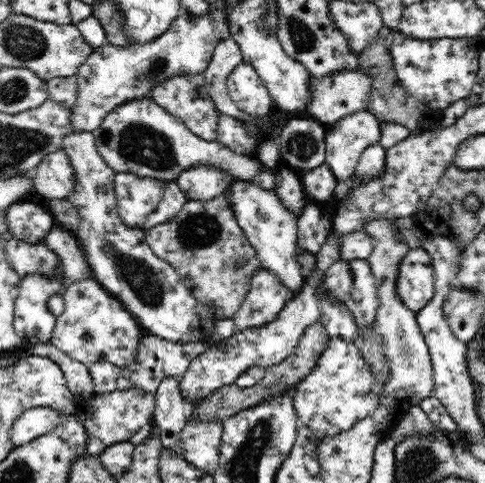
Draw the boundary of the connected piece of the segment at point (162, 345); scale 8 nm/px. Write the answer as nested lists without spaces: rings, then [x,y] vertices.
[[[146,331],[142,332],[140,337],[140,346],[138,346],[138,352],[134,356],[134,362],[127,367],[122,367],[121,373],[131,382],[133,386],[141,388],[144,392],[150,394],[156,394],[156,388],[160,386],[160,380],[166,378],[166,376],[172,376],[174,378],[180,377],[186,370],[188,370],[190,364],[198,359],[203,353],[206,353],[212,343],[204,344],[202,342],[186,342],[177,344],[171,342],[162,337],[156,336]]]

